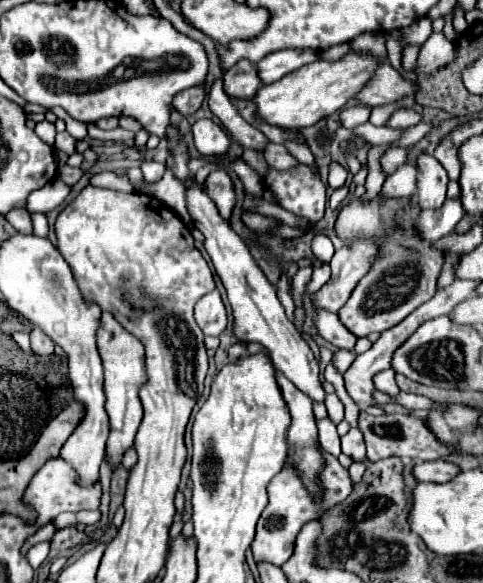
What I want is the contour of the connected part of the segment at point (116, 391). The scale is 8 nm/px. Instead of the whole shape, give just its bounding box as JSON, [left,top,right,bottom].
[98,312,146,470]

